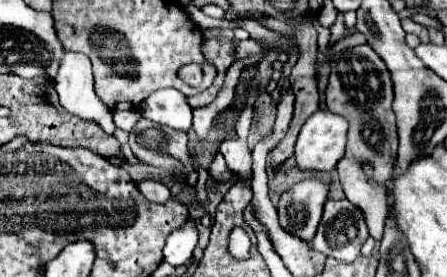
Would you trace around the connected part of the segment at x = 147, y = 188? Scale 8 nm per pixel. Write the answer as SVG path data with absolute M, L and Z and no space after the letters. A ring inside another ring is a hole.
M141 179L137 181L137 189L149 199L149 201L167 201L167 197L171 197L171 191L165 183L157 181L157 179Z

